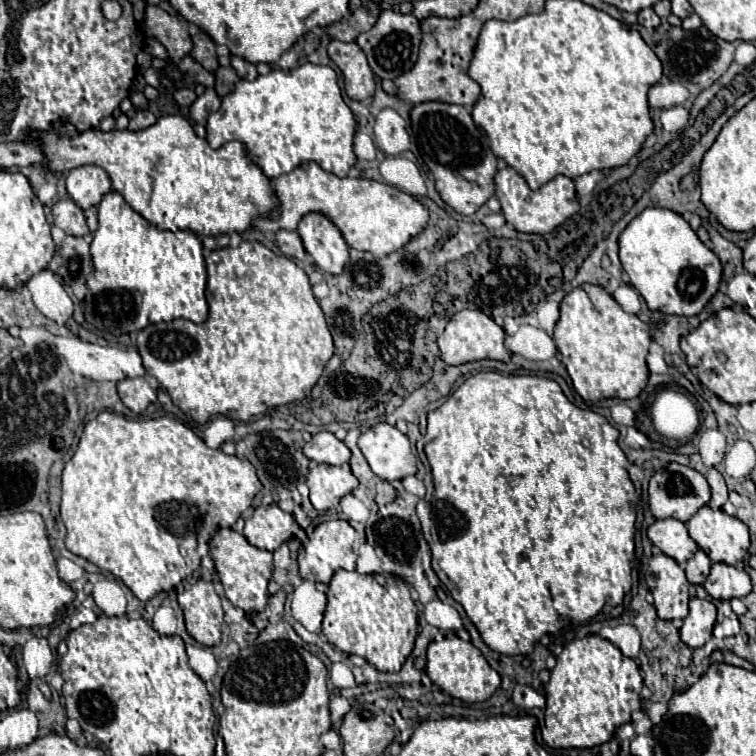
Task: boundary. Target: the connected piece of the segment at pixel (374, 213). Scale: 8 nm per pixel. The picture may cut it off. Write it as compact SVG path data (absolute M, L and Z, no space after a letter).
M304 162L274 182L276 194L282 202L282 214L280 220L256 220L254 226L264 234L274 234L280 228L296 230L302 216L308 212L322 212L340 228L348 246L384 258L416 238L428 224L428 210L412 194L368 178L338 178L330 172L324 172L316 162Z

